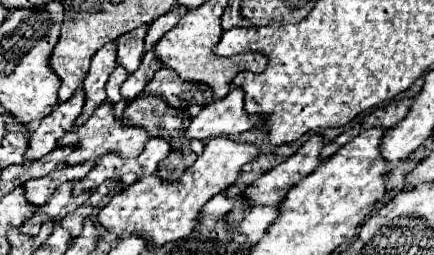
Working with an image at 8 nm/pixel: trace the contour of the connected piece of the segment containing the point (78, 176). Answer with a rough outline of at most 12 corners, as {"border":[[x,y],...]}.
{"border":[[96,162],[60,166],[26,182],[28,202],[42,206],[68,180],[82,180]]}

